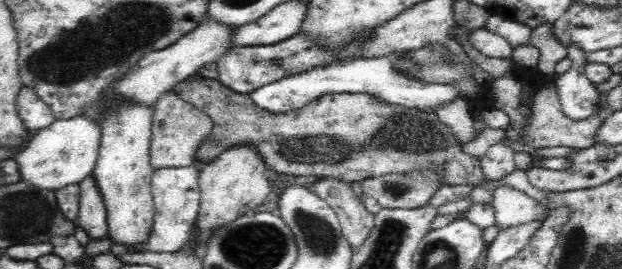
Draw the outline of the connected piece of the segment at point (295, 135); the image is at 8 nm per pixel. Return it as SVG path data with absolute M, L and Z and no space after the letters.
M201 78L199 81L183 81L175 84L172 90L183 101L201 109L213 120L212 132L202 141L196 153L196 159L204 164L213 161L219 153L223 153L223 150L229 149L231 145L246 143L258 150L267 167L285 175L327 176L338 178L339 181L362 182L378 175L437 170L437 174L441 174L443 185L480 186L485 181L481 167L482 157L464 152L464 143L455 137L451 127L445 125L435 111L423 111L387 103L368 93L329 92L321 93L301 109L276 114L260 108L251 99L250 94L237 93L223 85L219 79Z

